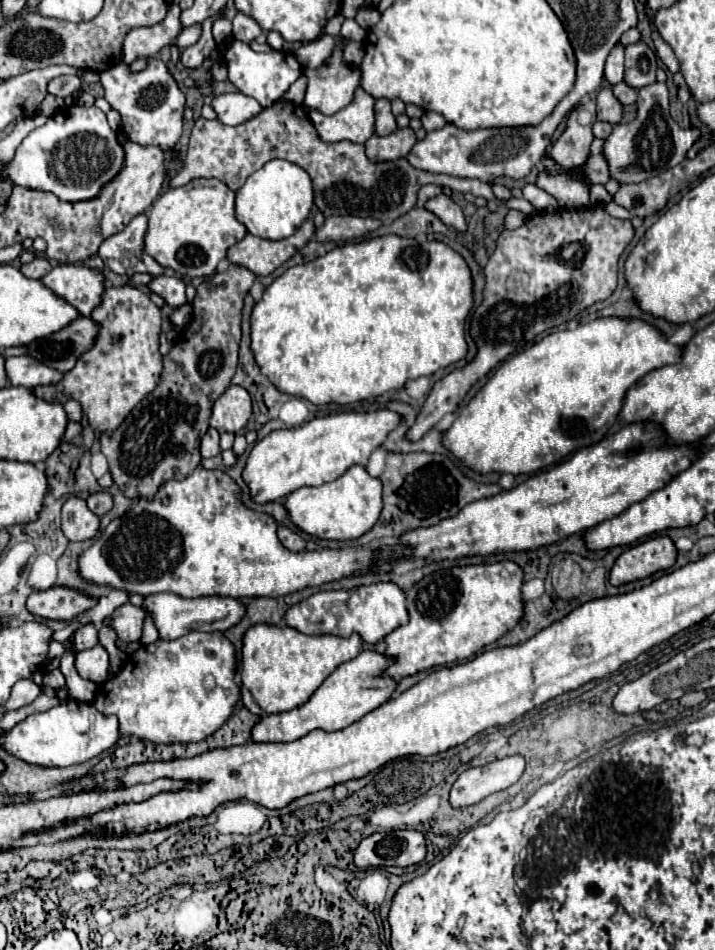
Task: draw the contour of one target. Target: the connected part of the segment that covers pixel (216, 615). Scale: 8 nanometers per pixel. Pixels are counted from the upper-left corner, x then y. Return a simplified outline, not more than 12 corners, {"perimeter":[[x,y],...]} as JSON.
{"perimeter":[[154,593],[144,611],[162,639],[226,631],[246,613],[240,599]]}

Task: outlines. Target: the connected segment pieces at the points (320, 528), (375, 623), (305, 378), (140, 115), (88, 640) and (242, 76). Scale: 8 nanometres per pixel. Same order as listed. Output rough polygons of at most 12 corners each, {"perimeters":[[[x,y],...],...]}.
{"perimeters":[[[364,465],[286,497],[294,525],[320,539],[358,539],[382,511]],[[396,583],[320,591],[284,613],[306,635],[360,633],[406,625]],[[346,243],[250,315],[282,393],[348,405],[466,351],[466,261]],[[160,59],[102,75],[132,143],[170,151],[184,93]],[[94,623],[76,631],[76,651],[90,649],[98,643]],[[232,39],[228,79],[262,107],[300,77],[292,53],[256,53]]]}

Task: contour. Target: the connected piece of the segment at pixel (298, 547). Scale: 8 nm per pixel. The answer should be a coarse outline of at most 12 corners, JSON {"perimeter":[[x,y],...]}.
{"perimeter":[[278,527],[282,545],[290,551],[302,551],[306,541],[296,531]]}

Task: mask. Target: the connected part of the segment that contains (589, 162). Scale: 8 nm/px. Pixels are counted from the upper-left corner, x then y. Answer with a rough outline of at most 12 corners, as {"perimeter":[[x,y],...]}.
{"perimeter":[[590,155],[582,177],[590,183],[608,181],[608,165],[602,155]]}

